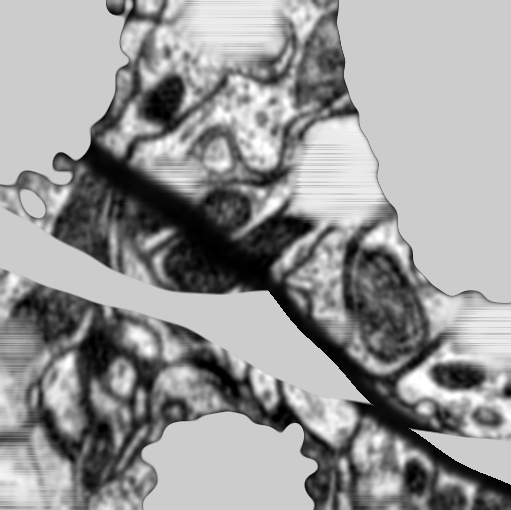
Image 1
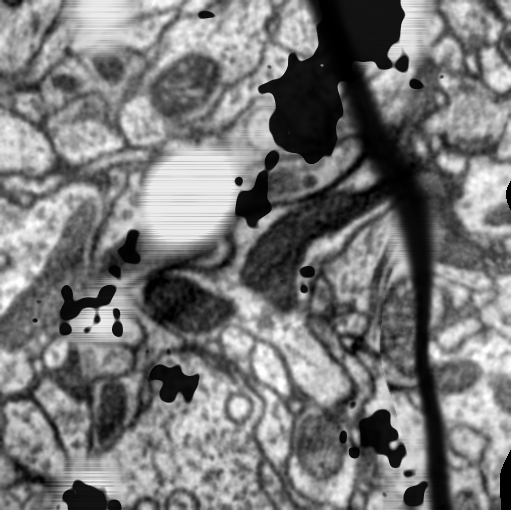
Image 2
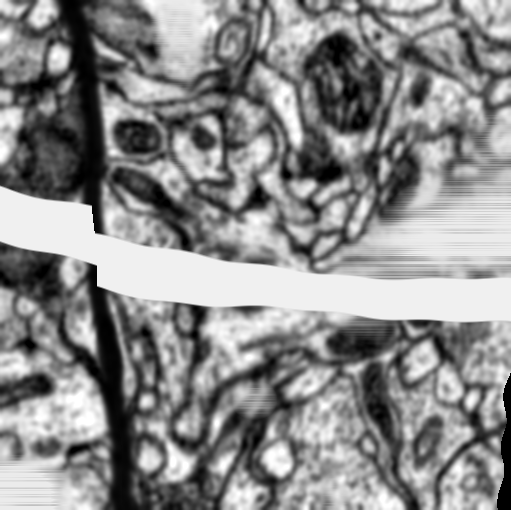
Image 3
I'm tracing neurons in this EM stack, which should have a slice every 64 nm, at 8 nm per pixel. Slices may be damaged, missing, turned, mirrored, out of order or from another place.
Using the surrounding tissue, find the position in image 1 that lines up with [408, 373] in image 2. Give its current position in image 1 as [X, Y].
[383, 369]

